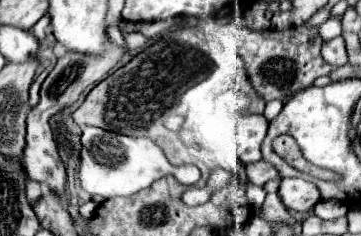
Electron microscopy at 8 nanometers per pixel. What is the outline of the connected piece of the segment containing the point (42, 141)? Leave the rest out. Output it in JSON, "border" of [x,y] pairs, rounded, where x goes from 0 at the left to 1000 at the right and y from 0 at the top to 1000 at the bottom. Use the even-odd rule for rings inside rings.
{"border":[[[310,178],[294,195],[294,220],[283,237],[233,237],[233,229],[211,229],[211,220],[183,220],[172,246],[161,246],[150,297],[122,339],[116,381],[111,381],[111,432],[78,483],[78,568],[72,568],[72,619],[61,644],[66,712],[83,746],[83,763],[111,771],[144,822],[161,822],[161,839],[172,839],[172,847],[183,847],[183,720],[177,720],[177,695],[155,636],[155,602],[150,602],[150,576],[139,551],[139,500],[161,466],[177,466],[183,449],[205,441],[244,364],[266,364],[271,347],[283,347],[305,314],[305,297],[321,280],[321,263],[332,254],[338,229],[343,229],[343,212],[316,195]]]}

